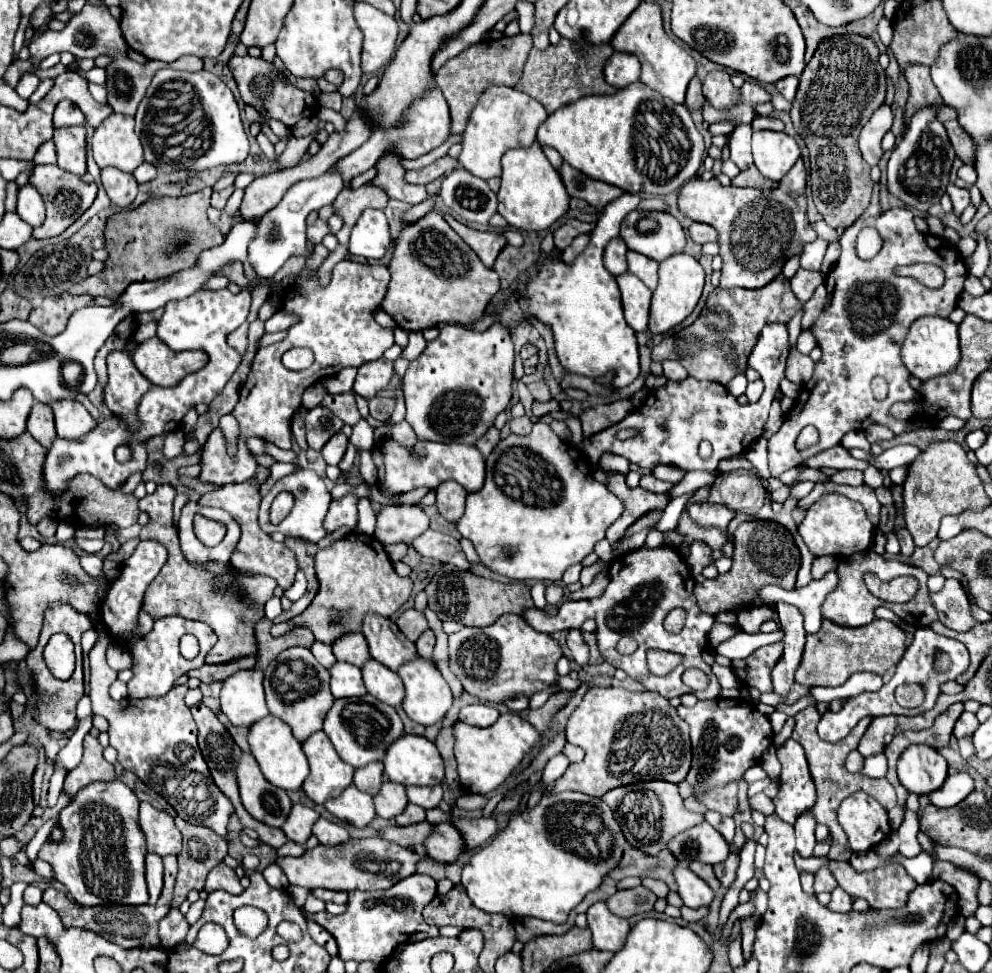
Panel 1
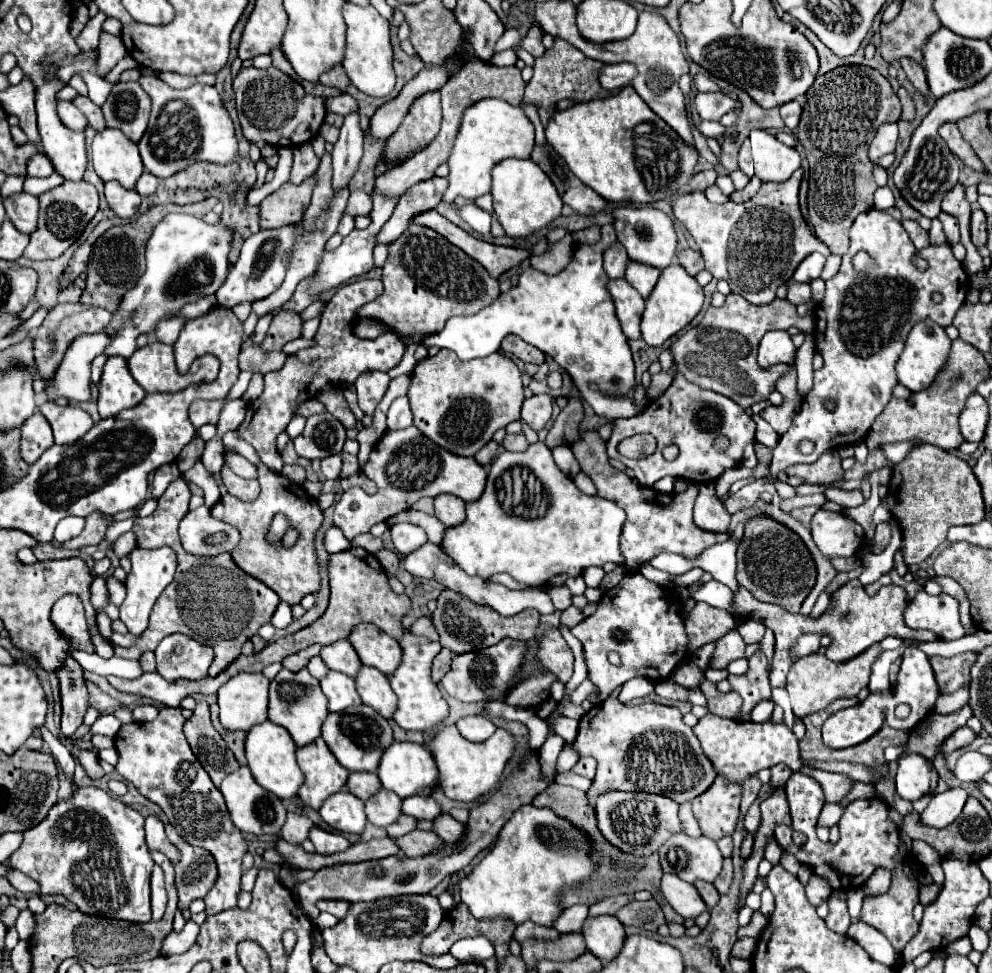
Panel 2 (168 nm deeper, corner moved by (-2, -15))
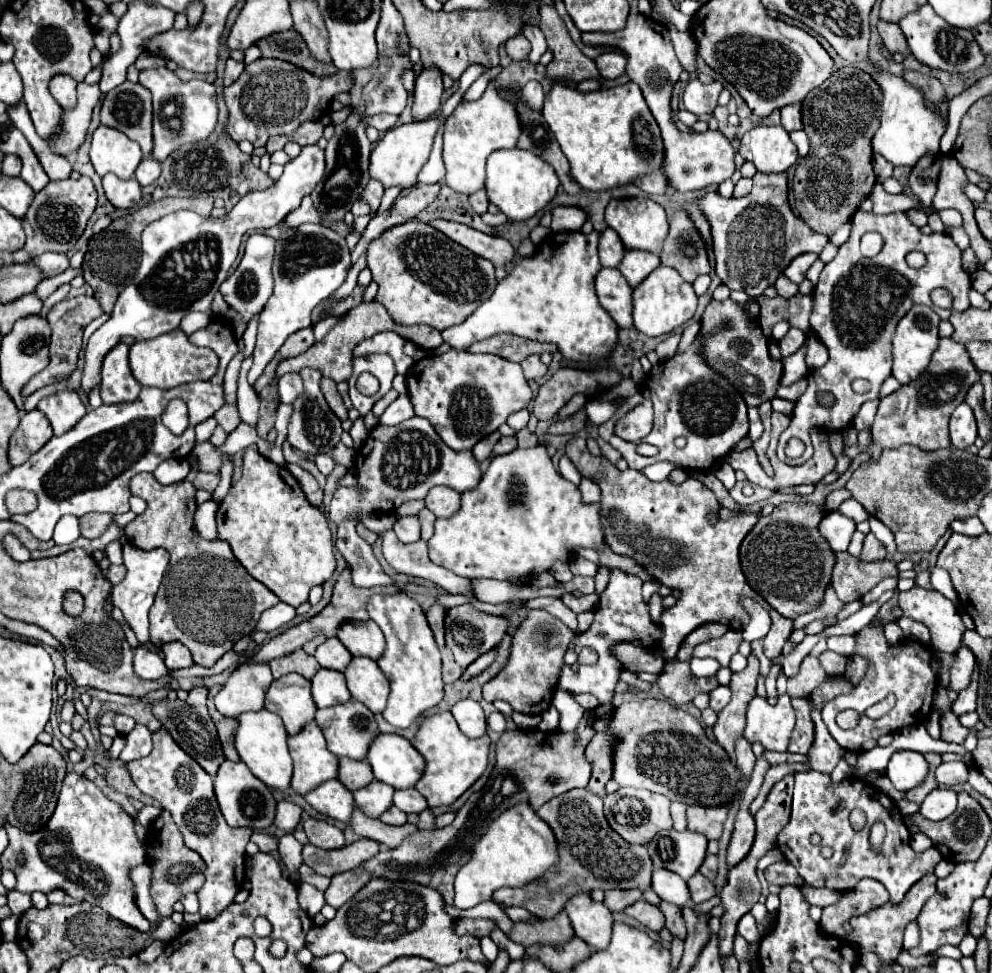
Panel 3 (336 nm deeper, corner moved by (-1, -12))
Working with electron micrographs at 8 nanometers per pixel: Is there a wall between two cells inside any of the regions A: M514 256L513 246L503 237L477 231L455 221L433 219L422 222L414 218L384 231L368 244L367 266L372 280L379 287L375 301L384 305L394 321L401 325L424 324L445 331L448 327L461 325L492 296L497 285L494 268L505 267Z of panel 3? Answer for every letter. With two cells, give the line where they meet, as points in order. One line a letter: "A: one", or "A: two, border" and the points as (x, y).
A: two, border (428, 224), (431, 224), (455, 242), (465, 246), (479, 256), (487, 258), (494, 267)

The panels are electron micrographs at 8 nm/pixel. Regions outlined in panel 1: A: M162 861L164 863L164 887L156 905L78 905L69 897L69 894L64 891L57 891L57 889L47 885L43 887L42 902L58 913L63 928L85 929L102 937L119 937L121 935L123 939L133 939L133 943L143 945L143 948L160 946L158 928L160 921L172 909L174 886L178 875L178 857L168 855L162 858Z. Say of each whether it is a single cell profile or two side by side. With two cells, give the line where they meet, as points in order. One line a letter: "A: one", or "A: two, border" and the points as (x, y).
A: one

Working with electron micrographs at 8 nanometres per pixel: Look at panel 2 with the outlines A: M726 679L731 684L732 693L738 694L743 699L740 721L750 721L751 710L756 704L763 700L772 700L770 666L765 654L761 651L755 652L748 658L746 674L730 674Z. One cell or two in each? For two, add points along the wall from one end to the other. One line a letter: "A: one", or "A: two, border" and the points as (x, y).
A: one

